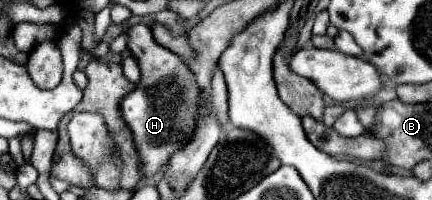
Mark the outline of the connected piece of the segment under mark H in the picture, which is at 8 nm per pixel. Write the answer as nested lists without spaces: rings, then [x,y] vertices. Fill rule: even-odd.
[[[133,24],[125,30],[125,34],[127,48],[139,60],[141,82],[121,102],[121,112],[123,120],[133,132],[135,146],[141,154],[143,172],[145,176],[153,176],[171,158],[171,154],[189,140],[195,128],[195,118],[201,114],[199,90],[193,84],[191,72],[185,66],[185,62],[171,50],[159,46],[153,40],[149,26]]]

